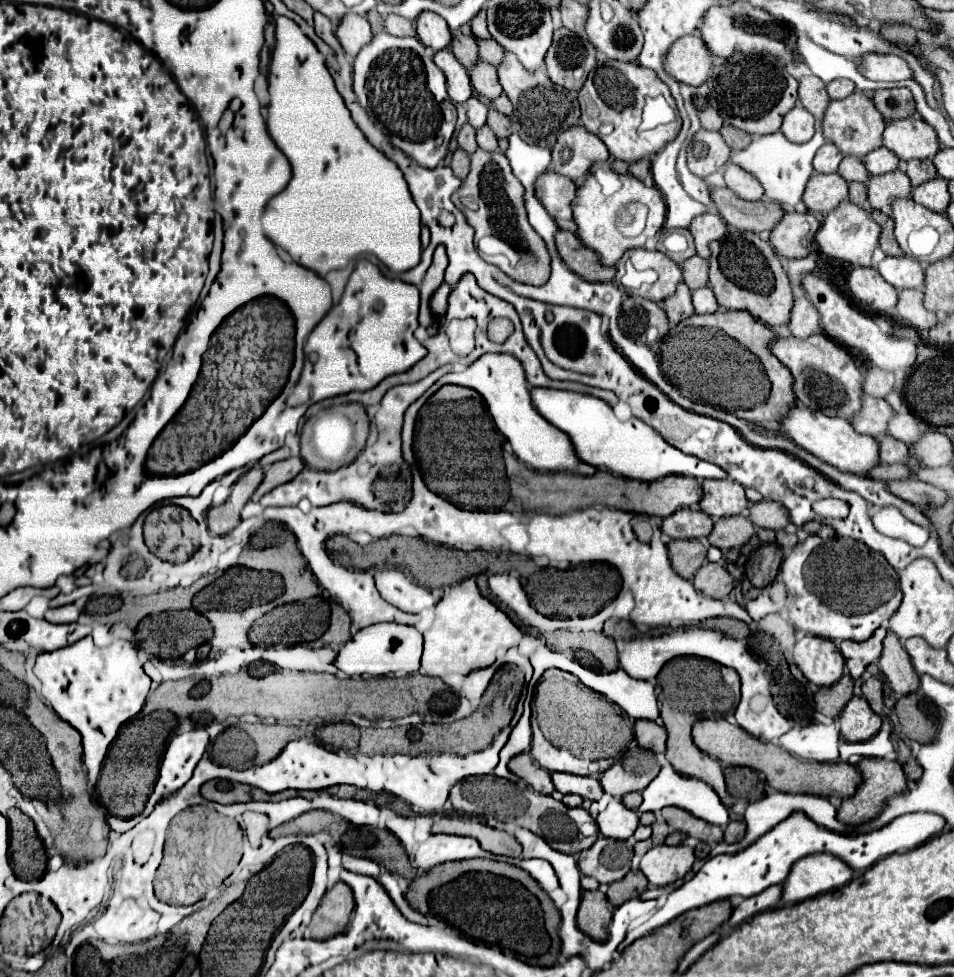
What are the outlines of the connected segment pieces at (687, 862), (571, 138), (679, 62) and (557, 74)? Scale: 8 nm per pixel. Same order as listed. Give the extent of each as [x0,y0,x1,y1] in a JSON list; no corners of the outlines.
[[640,846,694,886],[552,124,608,184],[664,34,712,86],[544,28,596,90]]

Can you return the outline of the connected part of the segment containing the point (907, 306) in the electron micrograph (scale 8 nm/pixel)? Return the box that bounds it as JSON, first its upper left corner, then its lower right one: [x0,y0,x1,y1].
[898,290,938,330]

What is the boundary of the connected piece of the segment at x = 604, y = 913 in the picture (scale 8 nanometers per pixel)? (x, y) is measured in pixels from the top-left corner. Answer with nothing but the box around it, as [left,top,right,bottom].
[578,890,612,942]

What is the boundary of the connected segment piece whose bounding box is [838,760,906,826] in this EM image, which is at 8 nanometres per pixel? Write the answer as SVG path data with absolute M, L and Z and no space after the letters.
M862 760L858 764L858 770L862 772L862 784L858 786L858 792L852 798L846 798L842 802L842 808L838 812L838 820L850 826L856 824L864 824L872 818L876 818L882 812L882 806L886 802L886 798L892 798L896 794L902 794L906 790L906 776L904 770L898 762L894 760Z

